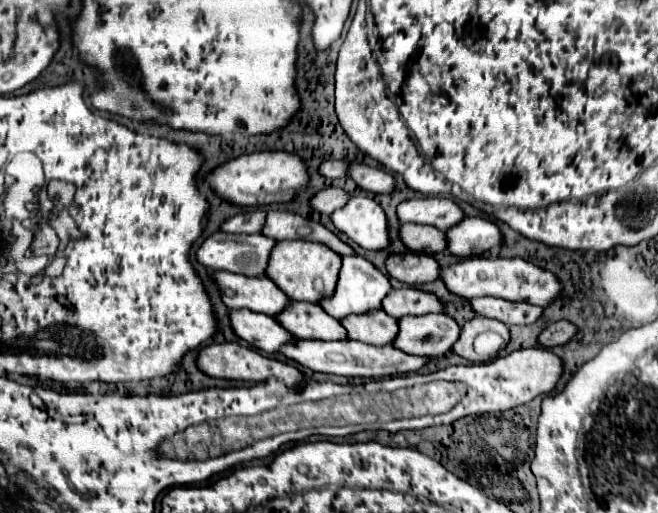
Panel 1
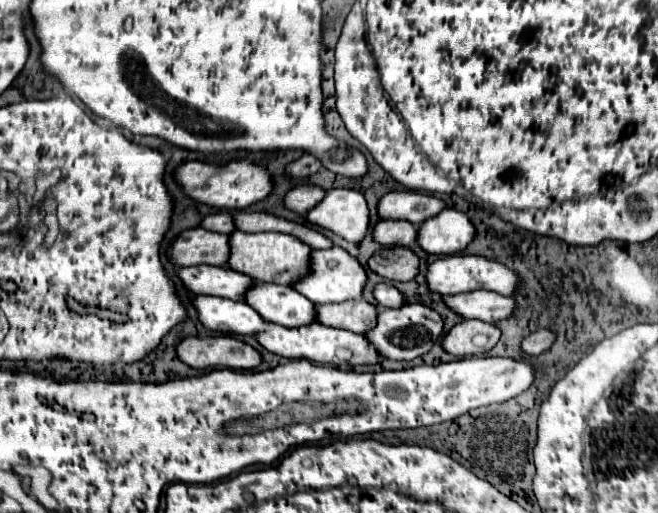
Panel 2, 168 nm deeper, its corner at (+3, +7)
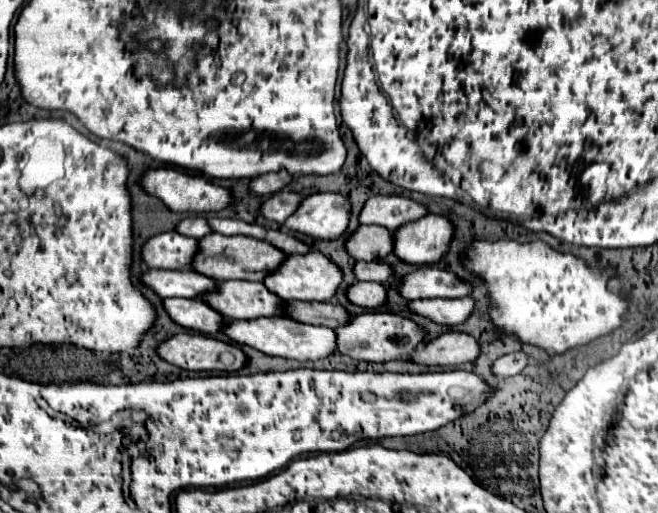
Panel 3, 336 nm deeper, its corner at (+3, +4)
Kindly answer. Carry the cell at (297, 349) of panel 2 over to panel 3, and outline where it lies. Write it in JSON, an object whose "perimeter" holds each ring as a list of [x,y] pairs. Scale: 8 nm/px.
{"perimeter":[[[261,317],[261,319],[251,319],[251,321],[237,321],[237,319],[225,321],[225,325],[221,327],[221,333],[227,335],[237,345],[249,345],[261,353],[295,359],[295,361],[317,361],[317,359],[325,359],[327,355],[331,355],[335,351],[333,329],[305,325],[305,323],[297,323],[293,319],[283,319],[283,317]]]}

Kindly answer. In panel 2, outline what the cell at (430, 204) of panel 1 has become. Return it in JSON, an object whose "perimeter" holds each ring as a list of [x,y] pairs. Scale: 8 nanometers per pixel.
{"perimeter":[[[389,192],[379,200],[379,216],[391,220],[409,220],[419,226],[437,216],[445,206],[447,204],[443,200],[429,194]]]}

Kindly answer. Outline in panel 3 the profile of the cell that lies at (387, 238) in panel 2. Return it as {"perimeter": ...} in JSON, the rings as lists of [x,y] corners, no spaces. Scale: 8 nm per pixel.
{"perimeter":[[[359,225],[345,241],[347,253],[355,261],[379,261],[393,251],[391,233],[377,225]]]}

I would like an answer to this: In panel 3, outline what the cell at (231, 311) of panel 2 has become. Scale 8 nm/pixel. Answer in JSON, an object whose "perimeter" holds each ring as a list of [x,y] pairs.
{"perimeter":[[[163,299],[163,307],[173,323],[203,335],[217,335],[219,325],[225,323],[221,315],[217,315],[217,311],[213,311],[201,299]]]}

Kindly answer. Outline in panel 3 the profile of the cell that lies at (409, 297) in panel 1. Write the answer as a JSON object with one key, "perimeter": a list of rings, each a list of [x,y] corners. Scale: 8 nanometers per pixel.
{"perimeter":[[[353,281],[347,289],[347,299],[357,305],[357,307],[365,307],[365,309],[377,309],[381,305],[385,305],[387,295],[383,285],[379,283],[361,283],[361,281]]]}

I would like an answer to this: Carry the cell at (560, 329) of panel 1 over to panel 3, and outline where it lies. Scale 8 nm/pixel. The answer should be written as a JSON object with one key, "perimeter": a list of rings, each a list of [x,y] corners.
{"perimeter":[[[509,353],[509,355],[499,357],[493,363],[491,371],[497,377],[513,377],[513,375],[517,375],[525,367],[525,363],[527,363],[527,355],[525,353]]]}

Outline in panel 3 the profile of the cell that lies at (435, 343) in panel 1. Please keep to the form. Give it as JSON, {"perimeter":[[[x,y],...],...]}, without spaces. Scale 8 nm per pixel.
{"perimeter":[[[379,311],[351,317],[347,325],[335,329],[335,335],[337,335],[337,351],[341,355],[369,363],[403,359],[423,343],[423,331],[419,329],[417,323],[395,313],[379,313]]]}

